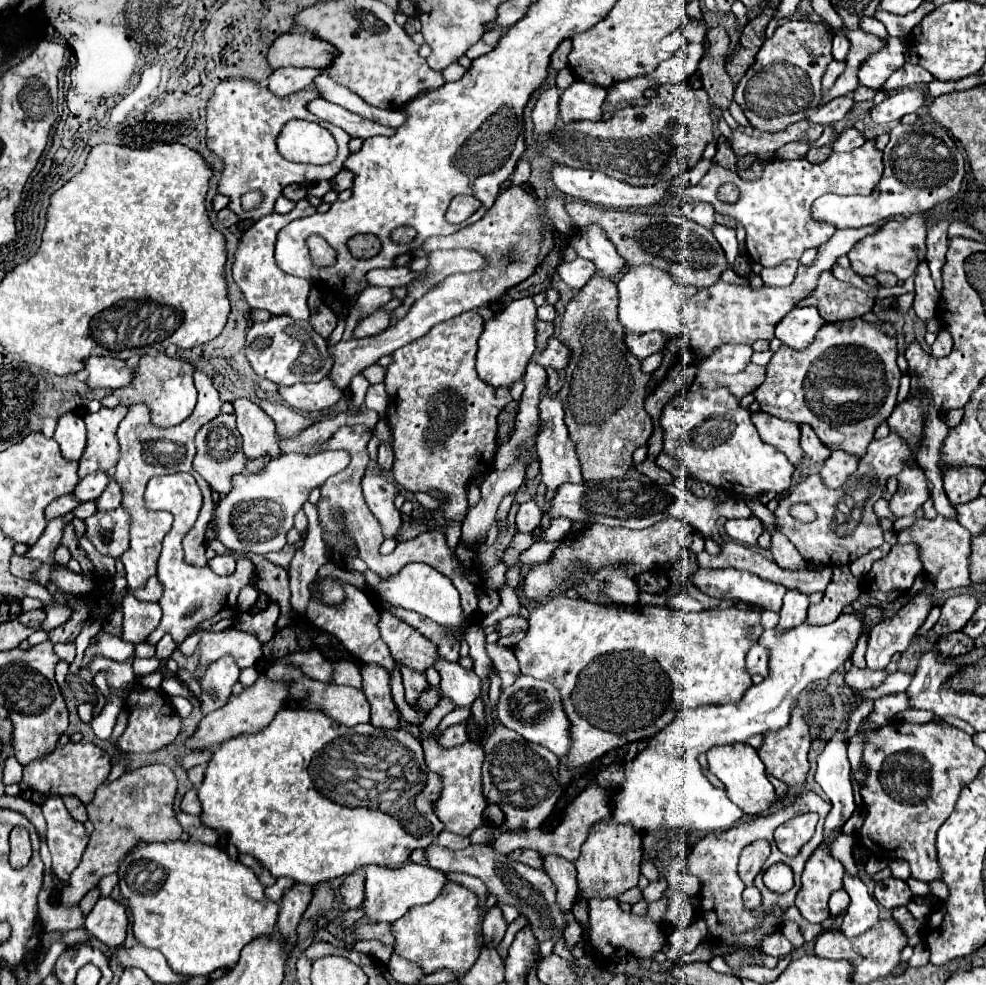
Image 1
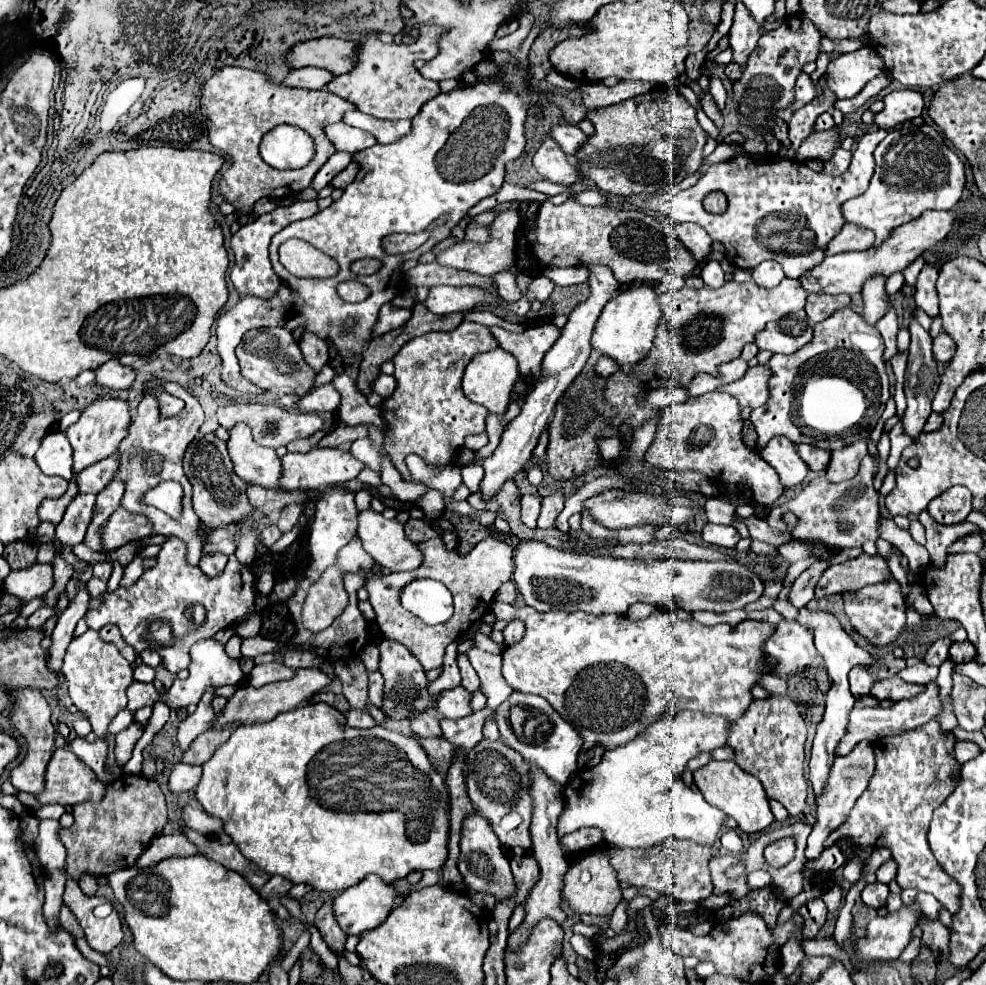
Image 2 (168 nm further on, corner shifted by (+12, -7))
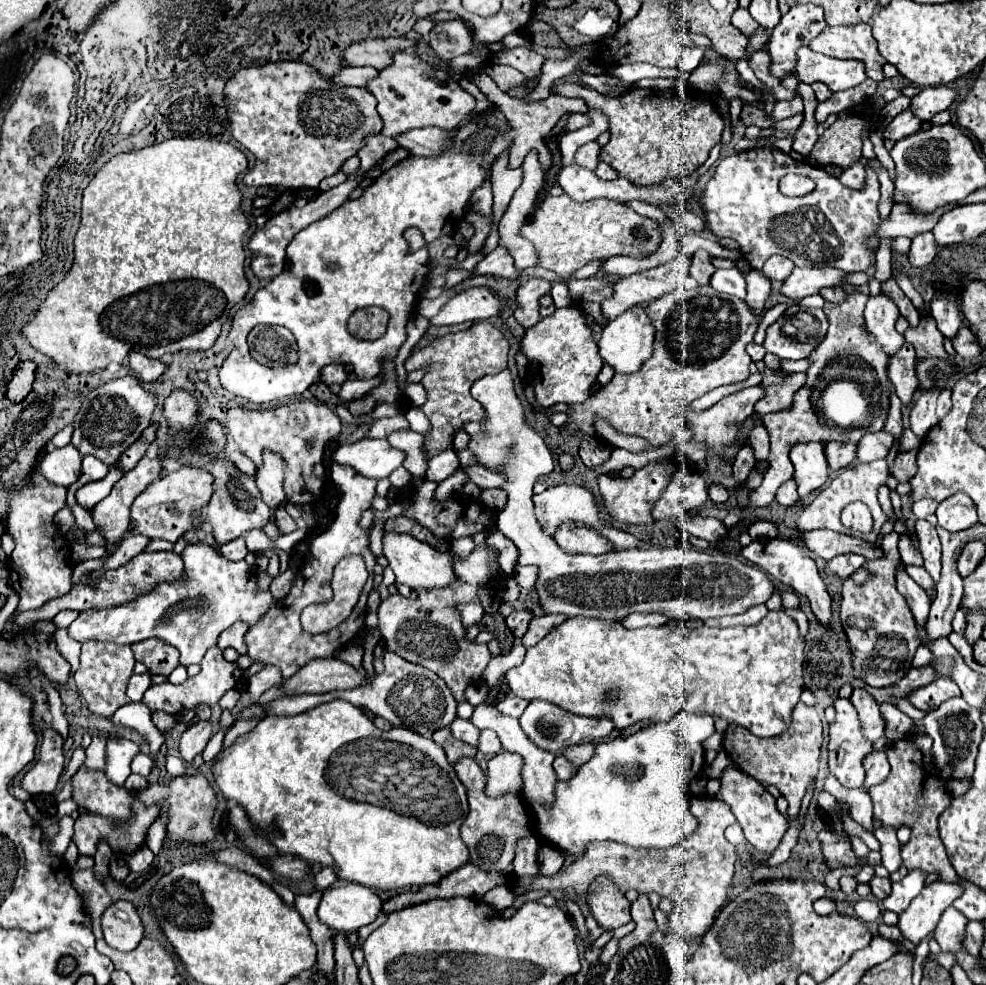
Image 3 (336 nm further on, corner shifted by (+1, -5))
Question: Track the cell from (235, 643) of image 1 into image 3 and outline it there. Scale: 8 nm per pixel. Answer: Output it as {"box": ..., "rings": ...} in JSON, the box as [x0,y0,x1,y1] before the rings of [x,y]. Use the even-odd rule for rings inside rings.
{"box":[143,647,237,715],"rings":[[[213,647],[205,653],[203,661],[201,661],[201,671],[195,677],[187,677],[181,685],[173,685],[169,681],[165,681],[161,685],[151,685],[145,691],[143,701],[151,711],[165,711],[169,715],[177,715],[183,709],[193,709],[195,705],[201,705],[201,703],[211,707],[211,705],[217,705],[217,701],[223,697],[223,693],[227,693],[229,689],[235,687],[235,677],[233,677],[235,671],[237,671],[235,663],[225,661],[221,649]]]}

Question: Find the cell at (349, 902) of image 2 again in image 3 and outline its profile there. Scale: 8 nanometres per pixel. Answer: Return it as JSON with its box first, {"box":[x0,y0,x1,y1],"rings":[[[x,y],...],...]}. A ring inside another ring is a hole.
{"box":[317,883,383,933],"rings":[[[347,883],[323,891],[317,915],[321,923],[329,925],[331,929],[339,933],[351,933],[375,921],[381,905],[383,901],[373,889],[367,889],[359,883]]]}

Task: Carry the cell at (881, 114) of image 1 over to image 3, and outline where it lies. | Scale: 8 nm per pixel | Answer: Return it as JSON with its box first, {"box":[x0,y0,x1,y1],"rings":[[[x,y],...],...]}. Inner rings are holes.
{"box":[911,85,959,121],"rings":[[[945,85],[925,87],[921,89],[919,95],[911,99],[911,111],[917,111],[917,117],[921,121],[929,121],[933,115],[949,109],[951,103],[957,99],[957,95],[959,95],[957,89]]]}

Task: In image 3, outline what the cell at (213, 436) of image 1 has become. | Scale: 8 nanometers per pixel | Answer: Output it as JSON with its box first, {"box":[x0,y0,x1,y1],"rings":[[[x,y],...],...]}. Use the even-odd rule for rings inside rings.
{"box":[207,459,271,543],"rings":[[[215,459],[211,463],[209,471],[215,477],[215,493],[213,493],[209,507],[207,507],[207,515],[209,515],[207,519],[213,527],[213,537],[217,543],[233,541],[233,539],[241,537],[245,531],[261,529],[269,521],[271,511],[261,501],[261,495],[259,495],[259,489],[255,485],[253,477],[239,473],[227,459]]]}

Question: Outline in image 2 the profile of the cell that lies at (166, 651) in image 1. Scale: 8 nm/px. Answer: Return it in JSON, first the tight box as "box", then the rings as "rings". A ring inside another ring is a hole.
{"box":[134,663,156,683],"rings":[[[140,663],[140,665],[134,669],[134,679],[136,679],[136,681],[150,683],[150,681],[154,681],[154,673],[156,673],[156,671],[154,671],[150,665]]]}

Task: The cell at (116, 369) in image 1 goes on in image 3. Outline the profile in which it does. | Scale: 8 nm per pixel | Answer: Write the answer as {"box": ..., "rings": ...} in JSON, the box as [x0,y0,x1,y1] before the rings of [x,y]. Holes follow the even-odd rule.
{"box":[129,351,167,383],"rings":[[[133,351],[133,353],[129,355],[129,359],[131,359],[131,363],[129,363],[131,375],[135,375],[135,377],[137,377],[139,381],[143,381],[143,383],[155,381],[155,379],[161,377],[161,375],[165,373],[165,369],[167,369],[167,365],[165,365],[163,361],[151,359],[151,357],[147,357],[147,355],[143,355],[143,353],[137,353],[137,351]]]}

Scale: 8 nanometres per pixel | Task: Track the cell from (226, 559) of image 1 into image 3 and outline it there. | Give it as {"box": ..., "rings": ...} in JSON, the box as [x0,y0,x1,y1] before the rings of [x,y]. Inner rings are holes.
{"box":[219,537,249,561],"rings":[[[237,537],[237,539],[233,539],[233,541],[225,543],[225,545],[221,545],[221,547],[219,547],[219,551],[221,551],[221,555],[223,555],[225,559],[229,559],[229,561],[245,559],[245,555],[249,553],[243,537]]]}

